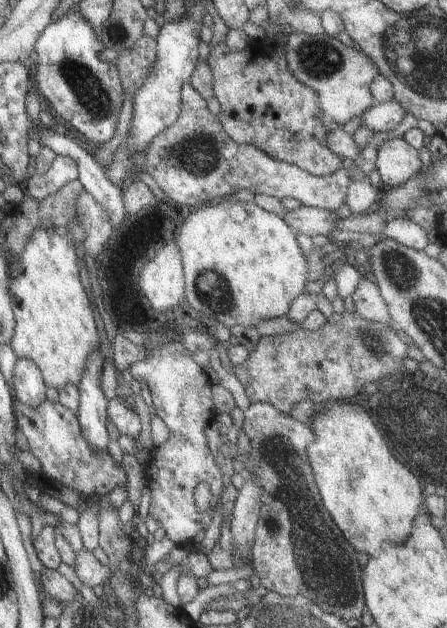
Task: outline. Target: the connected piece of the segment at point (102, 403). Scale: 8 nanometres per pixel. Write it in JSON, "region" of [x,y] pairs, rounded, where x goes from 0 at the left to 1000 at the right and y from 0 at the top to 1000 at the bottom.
{"region":[[[224,551],[215,561],[206,561],[188,602],[179,608],[179,650],[172,654],[197,704],[228,720],[242,720],[251,704],[246,685],[242,685],[248,637],[233,626],[228,613],[235,583],[237,570]]]}

